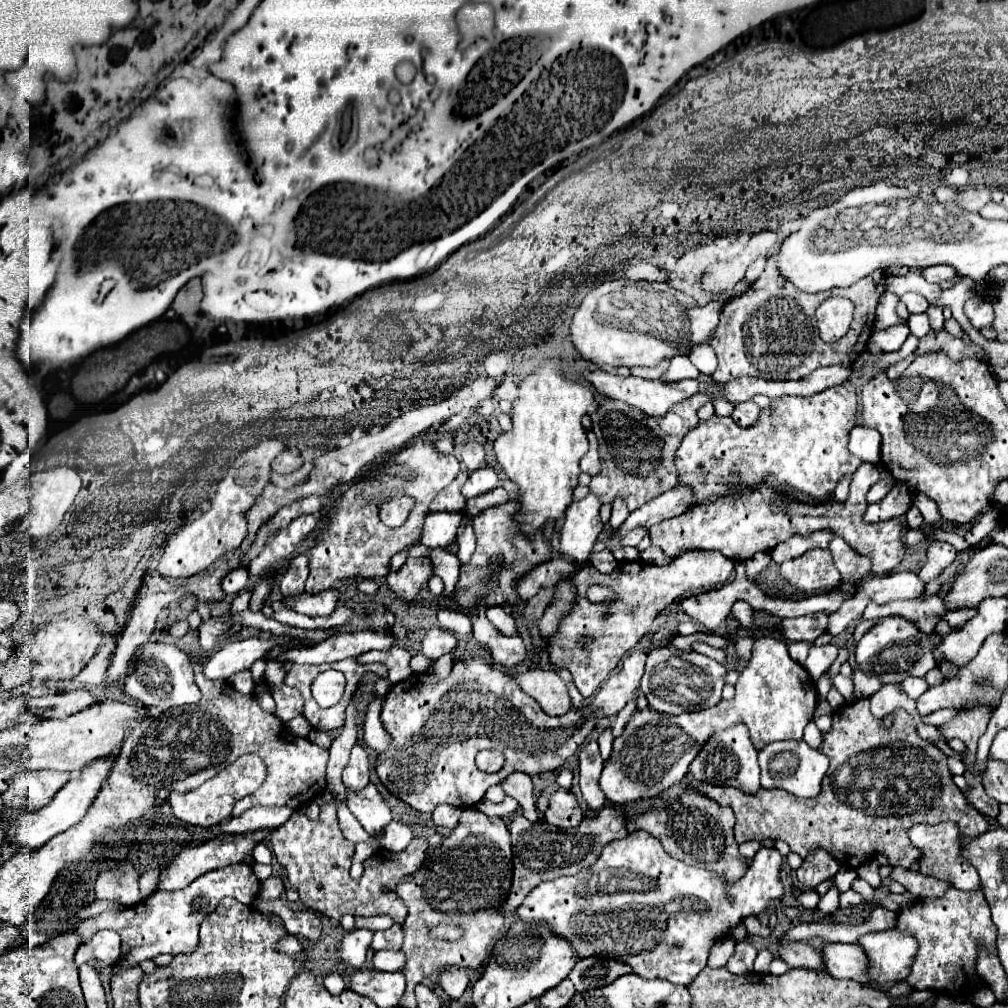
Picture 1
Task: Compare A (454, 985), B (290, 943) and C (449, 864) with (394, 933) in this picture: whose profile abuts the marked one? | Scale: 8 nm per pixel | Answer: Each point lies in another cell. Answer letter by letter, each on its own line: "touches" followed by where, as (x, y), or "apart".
A: apart
B: apart
C: touches (403, 937)

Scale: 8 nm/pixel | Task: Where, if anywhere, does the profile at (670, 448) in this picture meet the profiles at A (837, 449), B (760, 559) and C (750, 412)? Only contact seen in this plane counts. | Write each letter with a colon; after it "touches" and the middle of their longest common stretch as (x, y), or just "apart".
A: touches (676, 452)
B: apart
C: apart

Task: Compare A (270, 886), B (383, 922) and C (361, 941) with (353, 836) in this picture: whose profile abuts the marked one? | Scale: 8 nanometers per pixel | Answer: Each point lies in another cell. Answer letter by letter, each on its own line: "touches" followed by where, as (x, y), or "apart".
A: apart
B: apart
C: apart

